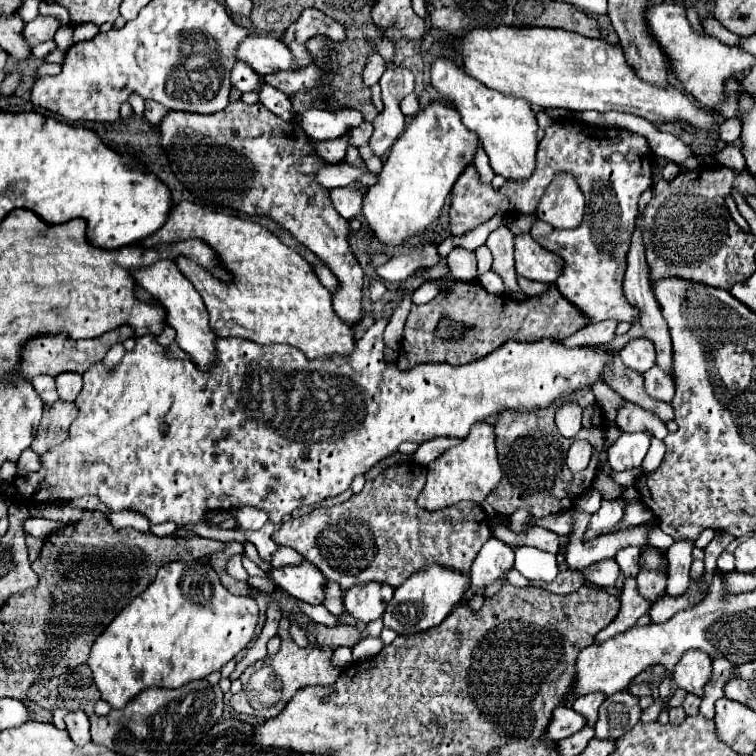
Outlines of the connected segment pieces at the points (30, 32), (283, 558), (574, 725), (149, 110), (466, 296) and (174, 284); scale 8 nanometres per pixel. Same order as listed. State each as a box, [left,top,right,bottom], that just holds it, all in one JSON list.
[[21,15,59,49],[273,547,303,567],[545,705,585,741],[145,101,169,125],[397,281,587,371],[135,261,215,369]]

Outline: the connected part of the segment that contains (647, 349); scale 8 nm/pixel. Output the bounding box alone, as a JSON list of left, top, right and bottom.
[619,339,655,373]

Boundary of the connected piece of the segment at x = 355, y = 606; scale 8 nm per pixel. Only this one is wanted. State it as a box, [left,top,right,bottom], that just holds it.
[345,583,393,623]

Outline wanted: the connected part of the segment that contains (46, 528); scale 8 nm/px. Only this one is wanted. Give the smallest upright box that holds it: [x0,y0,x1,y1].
[25,517,67,539]

